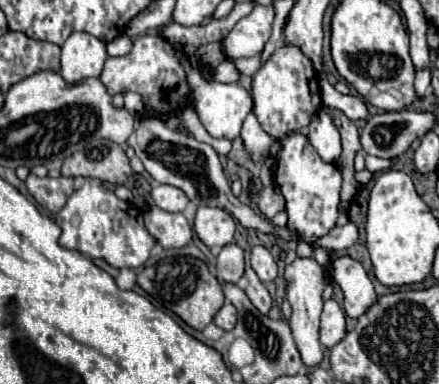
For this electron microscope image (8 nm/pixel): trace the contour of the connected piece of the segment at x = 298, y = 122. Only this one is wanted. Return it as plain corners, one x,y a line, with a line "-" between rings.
293,45
275,49
271,59
253,75
253,111
265,133
279,139
309,125
313,113
321,109
321,89
313,63

